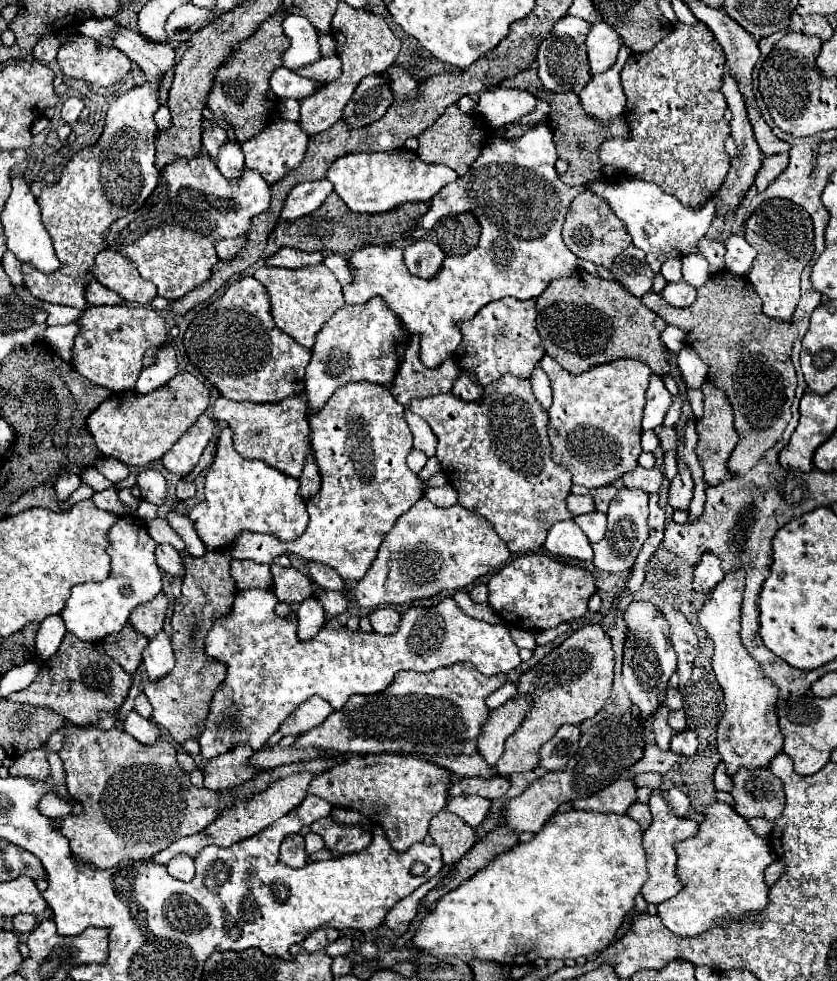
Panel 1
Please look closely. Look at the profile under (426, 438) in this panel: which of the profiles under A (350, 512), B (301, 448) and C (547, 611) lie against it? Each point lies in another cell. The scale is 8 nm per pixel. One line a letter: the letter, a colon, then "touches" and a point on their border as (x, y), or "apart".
A: touches (409, 427)
B: apart
C: apart

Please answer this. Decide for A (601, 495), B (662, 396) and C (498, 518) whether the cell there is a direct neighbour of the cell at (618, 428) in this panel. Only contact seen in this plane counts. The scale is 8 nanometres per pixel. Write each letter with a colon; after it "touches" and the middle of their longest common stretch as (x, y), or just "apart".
A: touches (605, 485)
B: touches (645, 403)
C: touches (551, 451)

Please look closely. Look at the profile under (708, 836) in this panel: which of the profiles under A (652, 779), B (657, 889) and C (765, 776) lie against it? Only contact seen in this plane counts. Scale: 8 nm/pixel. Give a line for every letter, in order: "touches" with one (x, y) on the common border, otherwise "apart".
A: apart
B: touches (675, 865)
C: touches (738, 814)

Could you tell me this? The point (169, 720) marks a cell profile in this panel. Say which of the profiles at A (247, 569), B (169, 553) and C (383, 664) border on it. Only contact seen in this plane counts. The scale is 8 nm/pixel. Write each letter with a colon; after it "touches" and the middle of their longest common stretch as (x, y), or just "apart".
A: touches (231, 576)
B: touches (178, 554)
C: touches (216, 660)

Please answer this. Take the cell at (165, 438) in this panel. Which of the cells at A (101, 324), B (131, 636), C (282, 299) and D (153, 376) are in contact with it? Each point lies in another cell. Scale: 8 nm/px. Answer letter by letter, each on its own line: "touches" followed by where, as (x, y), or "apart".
A: touches (123, 390)
B: apart
C: apart
D: touches (157, 388)

